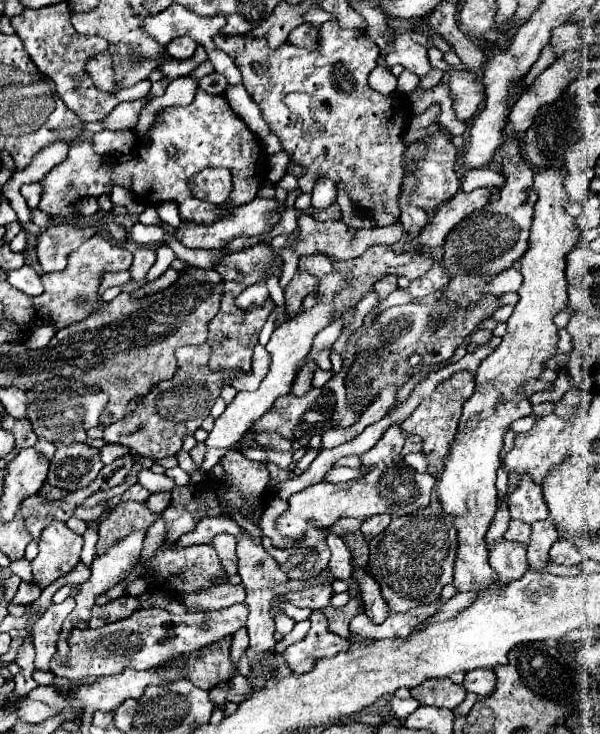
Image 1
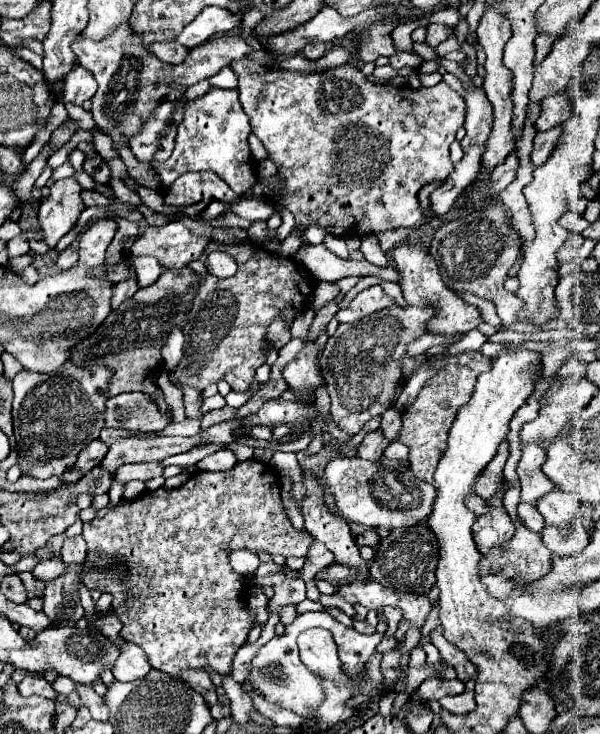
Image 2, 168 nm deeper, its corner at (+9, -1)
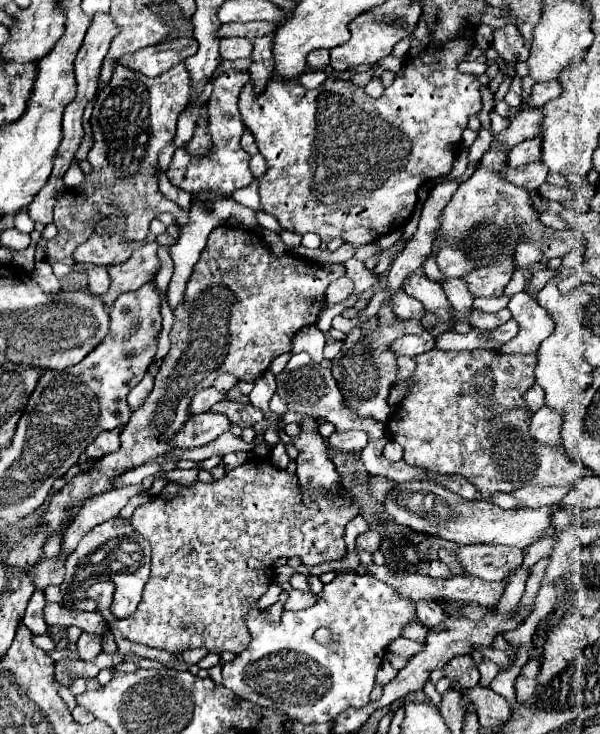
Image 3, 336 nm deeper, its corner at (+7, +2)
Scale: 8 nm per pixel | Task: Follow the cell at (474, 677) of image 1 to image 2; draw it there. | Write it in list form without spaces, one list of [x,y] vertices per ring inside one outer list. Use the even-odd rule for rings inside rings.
[[[438,627],[438,629],[434,629],[434,631],[430,633],[430,641],[438,647],[442,659],[446,659],[446,661],[456,669],[458,679],[460,679],[462,683],[466,683],[466,681],[470,681],[470,679],[476,679],[476,667],[474,667],[474,663],[472,663],[456,645],[452,645],[450,641],[444,639],[442,627]]]

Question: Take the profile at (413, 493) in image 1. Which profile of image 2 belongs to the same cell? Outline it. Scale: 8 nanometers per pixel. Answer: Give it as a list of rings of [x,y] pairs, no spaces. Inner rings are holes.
[[[384,455],[378,461],[362,457],[332,459],[324,469],[322,483],[336,499],[336,513],[346,521],[366,527],[412,527],[430,515],[432,501],[436,497],[434,485],[416,479],[406,465]]]

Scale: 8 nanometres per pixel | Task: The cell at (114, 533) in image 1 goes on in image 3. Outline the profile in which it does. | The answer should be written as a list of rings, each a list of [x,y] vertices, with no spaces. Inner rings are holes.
[[[250,460],[234,470],[228,470],[226,478],[212,484],[168,484],[160,496],[136,508],[132,516],[142,518],[142,536],[152,544],[152,574],[134,614],[118,620],[110,612],[116,590],[114,582],[96,582],[88,588],[86,598],[96,600],[96,610],[104,616],[108,628],[122,632],[122,636],[130,642],[172,654],[180,654],[188,648],[208,648],[216,654],[230,650],[238,654],[250,644],[250,632],[244,616],[250,612],[250,604],[254,604],[272,584],[274,560],[299,558],[304,566],[342,560],[346,556],[346,524],[358,514],[360,506],[352,500],[350,492],[340,492],[336,500],[304,500],[304,492],[300,492],[296,476],[266,460]]]

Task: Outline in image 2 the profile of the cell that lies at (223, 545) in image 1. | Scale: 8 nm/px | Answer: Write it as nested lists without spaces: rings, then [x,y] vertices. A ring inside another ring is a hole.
[[[234,549],[234,551],[230,551],[228,561],[230,561],[232,571],[236,571],[238,575],[252,575],[258,569],[258,565],[260,565],[258,555],[248,551],[248,549]]]

